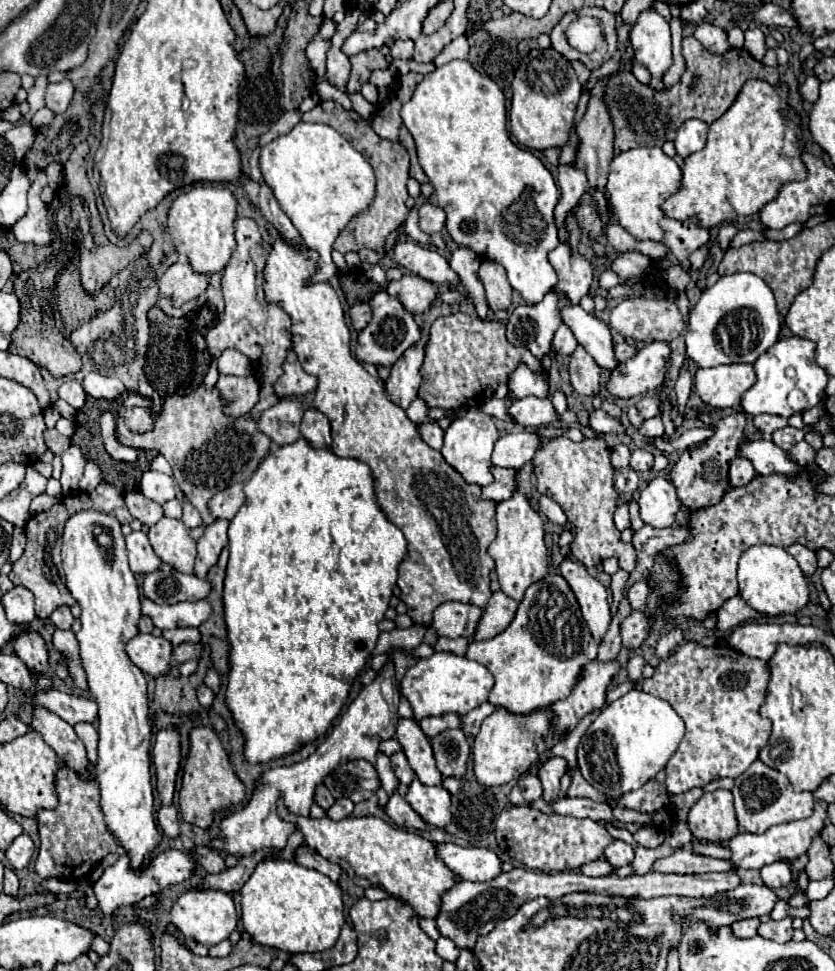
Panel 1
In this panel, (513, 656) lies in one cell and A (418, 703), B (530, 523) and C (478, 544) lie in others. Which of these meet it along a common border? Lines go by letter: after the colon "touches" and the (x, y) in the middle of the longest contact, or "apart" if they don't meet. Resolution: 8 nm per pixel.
A: touches (487, 669)
B: touches (533, 583)
C: apart

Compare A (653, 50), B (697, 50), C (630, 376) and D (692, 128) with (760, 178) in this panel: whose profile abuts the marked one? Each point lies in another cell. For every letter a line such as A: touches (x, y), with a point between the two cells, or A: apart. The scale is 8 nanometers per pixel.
A: apart
B: touches (739, 92)
C: apart
D: touches (701, 148)

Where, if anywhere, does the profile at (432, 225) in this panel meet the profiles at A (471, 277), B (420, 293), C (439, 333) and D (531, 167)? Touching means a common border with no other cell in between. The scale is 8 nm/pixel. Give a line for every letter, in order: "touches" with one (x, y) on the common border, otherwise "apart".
A: apart
B: apart
C: apart
D: touches (445, 215)

